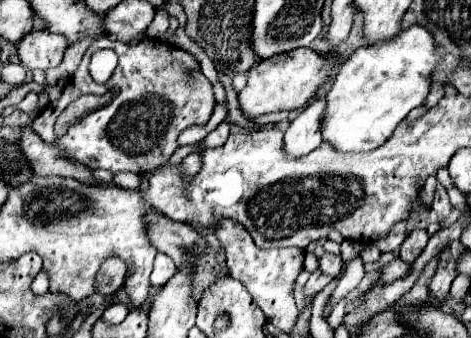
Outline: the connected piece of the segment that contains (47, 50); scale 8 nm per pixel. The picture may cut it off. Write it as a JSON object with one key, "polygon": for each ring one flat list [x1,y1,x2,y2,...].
{"polygon":[[46,30,30,32,18,42,18,58,24,68,48,70,62,62,66,46,68,42,64,36,50,34]]}

